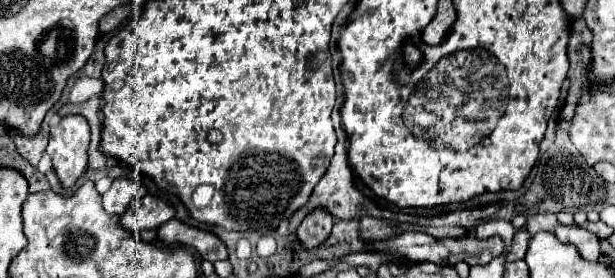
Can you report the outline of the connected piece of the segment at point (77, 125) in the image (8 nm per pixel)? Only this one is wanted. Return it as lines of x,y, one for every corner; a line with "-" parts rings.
65,116
51,128
47,154
63,188
71,188
87,168
89,124
81,116

